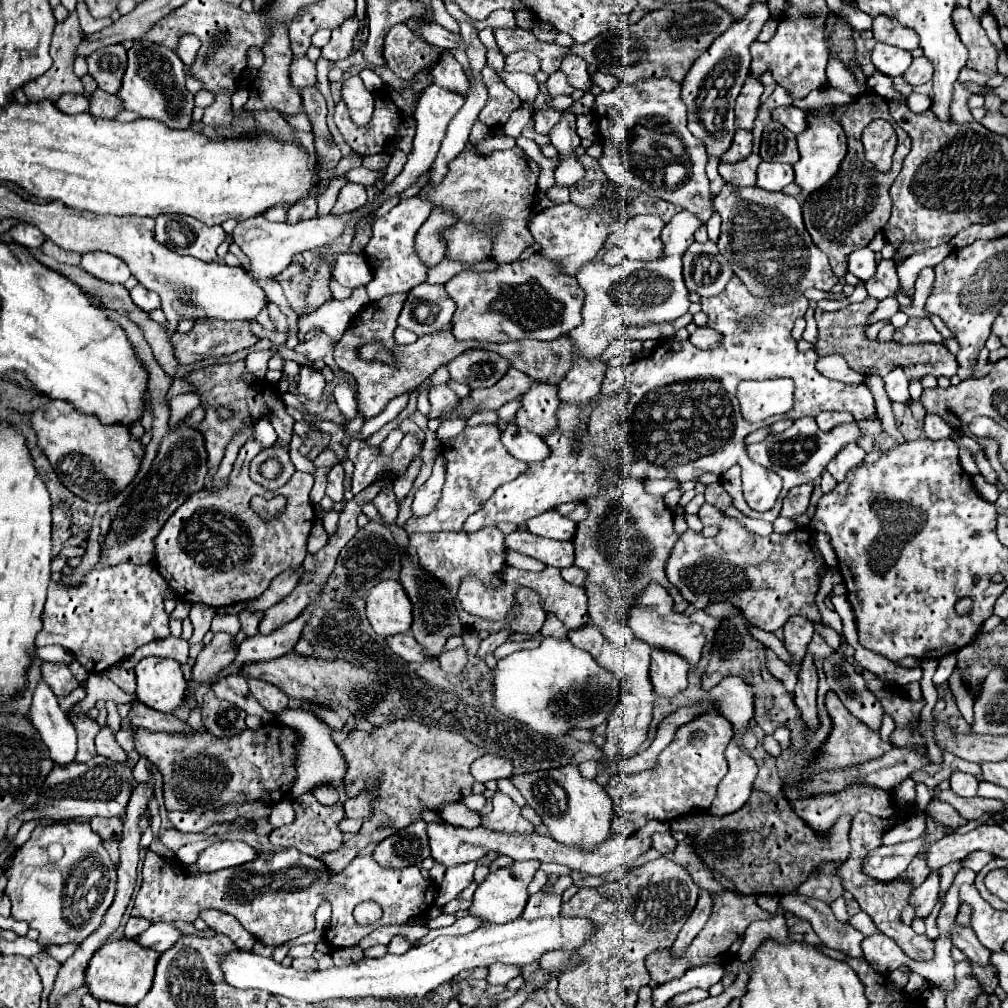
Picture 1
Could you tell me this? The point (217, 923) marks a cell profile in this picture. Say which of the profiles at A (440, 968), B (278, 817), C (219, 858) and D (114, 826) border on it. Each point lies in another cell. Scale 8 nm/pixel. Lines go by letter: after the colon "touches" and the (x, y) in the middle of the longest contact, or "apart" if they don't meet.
A: touches (243, 949)
B: apart
C: apart
D: apart

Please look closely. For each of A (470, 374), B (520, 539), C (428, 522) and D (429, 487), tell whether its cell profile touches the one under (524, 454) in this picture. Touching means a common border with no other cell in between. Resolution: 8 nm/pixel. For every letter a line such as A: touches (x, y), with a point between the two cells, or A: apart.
A: apart
B: apart
C: touches (510, 452)
D: apart

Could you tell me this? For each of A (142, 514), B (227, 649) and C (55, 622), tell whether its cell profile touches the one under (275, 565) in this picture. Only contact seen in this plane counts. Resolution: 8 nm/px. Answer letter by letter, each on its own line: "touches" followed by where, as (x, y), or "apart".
A: touches (169, 517)
B: apart
C: touches (161, 575)

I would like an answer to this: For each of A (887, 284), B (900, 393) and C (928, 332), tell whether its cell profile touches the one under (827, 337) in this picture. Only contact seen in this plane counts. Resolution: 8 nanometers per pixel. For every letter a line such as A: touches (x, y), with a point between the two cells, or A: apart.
A: touches (874, 298)
B: touches (902, 369)
C: touches (916, 343)

